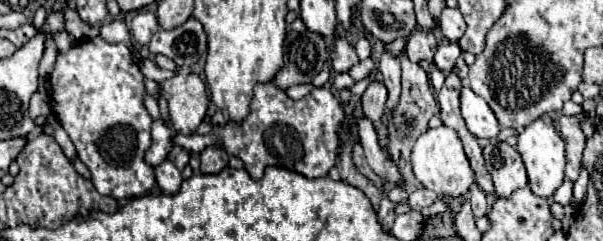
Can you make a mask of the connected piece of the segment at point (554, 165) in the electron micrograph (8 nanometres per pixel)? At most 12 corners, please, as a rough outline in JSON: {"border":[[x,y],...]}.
{"border":[[544,114],[518,134],[530,190],[564,182],[564,140]]}

